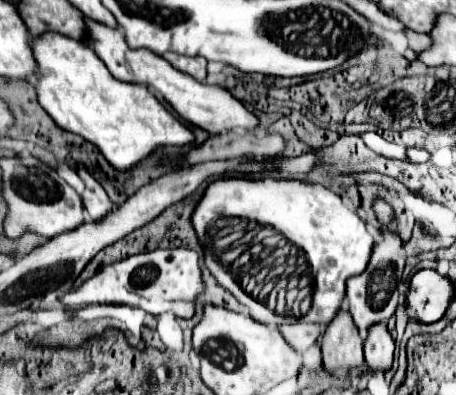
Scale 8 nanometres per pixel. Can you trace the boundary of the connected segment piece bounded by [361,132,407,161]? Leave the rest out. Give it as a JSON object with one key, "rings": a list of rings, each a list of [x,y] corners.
{"rings":[[[366,132],[361,136],[361,138],[369,149],[376,151],[379,155],[402,161],[407,160],[406,149],[393,142],[386,141],[374,132]]]}

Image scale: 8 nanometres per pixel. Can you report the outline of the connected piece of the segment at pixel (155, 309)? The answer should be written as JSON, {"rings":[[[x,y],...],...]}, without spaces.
{"rings":[[[187,248],[153,250],[123,258],[111,266],[105,266],[97,276],[89,278],[79,290],[65,294],[63,304],[129,304],[143,308],[151,314],[173,312],[185,320],[195,316],[195,304],[199,294],[205,292],[205,282],[199,268],[199,256]]]}

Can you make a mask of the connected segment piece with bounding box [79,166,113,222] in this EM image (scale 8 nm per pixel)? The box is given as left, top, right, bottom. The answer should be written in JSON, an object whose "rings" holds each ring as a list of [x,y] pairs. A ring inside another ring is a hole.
{"rings":[[[79,166],[79,176],[85,182],[85,192],[81,194],[81,198],[85,202],[85,210],[93,222],[99,222],[107,214],[111,214],[113,204],[111,204],[107,192],[103,190],[103,186],[83,166]]]}

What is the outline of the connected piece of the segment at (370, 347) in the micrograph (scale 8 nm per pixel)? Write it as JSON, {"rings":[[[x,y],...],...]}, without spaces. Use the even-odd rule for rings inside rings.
{"rings":[[[375,326],[365,342],[365,362],[369,372],[389,372],[393,364],[393,338],[385,326]]]}

